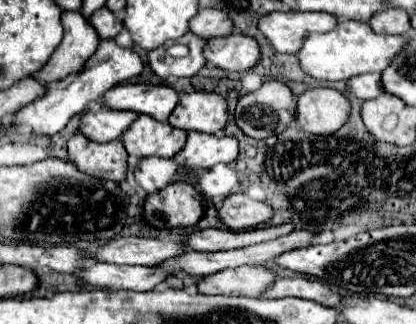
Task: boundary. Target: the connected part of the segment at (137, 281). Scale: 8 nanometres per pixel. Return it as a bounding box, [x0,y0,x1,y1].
[80,263,172,291]

